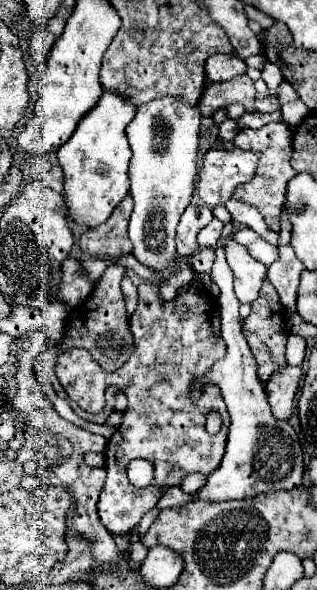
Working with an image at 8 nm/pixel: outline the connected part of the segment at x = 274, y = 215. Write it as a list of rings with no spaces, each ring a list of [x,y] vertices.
[[[278,121],[278,123],[268,123],[260,129],[240,129],[238,135],[234,137],[234,145],[238,149],[248,149],[254,151],[258,155],[258,169],[256,175],[250,183],[238,187],[234,191],[234,199],[240,199],[244,203],[254,205],[266,219],[266,225],[270,231],[278,231],[280,229],[280,213],[282,213],[282,205],[286,199],[286,183],[296,175],[296,171],[290,165],[290,155],[292,155],[292,133],[288,129],[286,123]]]

